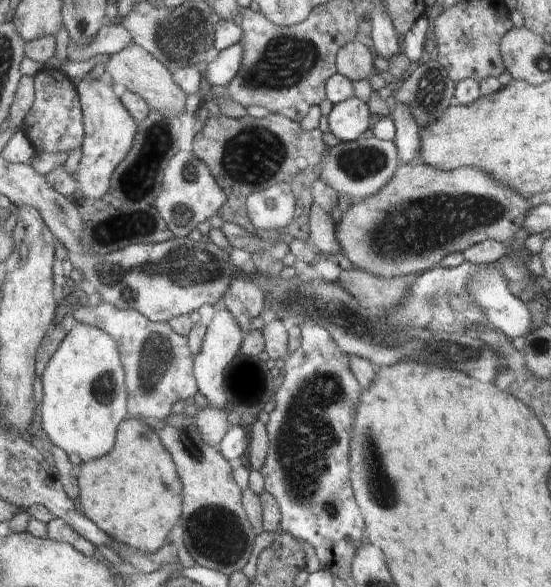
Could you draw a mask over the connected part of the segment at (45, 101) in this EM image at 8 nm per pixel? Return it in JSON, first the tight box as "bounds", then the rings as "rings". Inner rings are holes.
{"bounds":[21,67,84,153],"rings":[[[44,67],[33,76],[35,98],[23,119],[21,129],[31,141],[36,153],[70,153],[81,149],[84,141],[84,111],[80,94],[62,69]]]}

